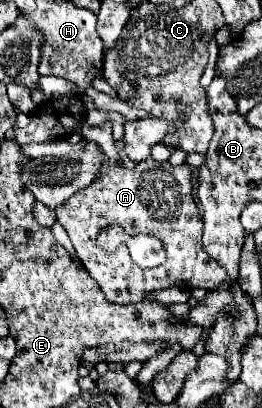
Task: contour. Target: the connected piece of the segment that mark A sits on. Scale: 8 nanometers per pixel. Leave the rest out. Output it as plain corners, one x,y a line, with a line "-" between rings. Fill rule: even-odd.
146,159
136,163
132,169
106,163
88,187
76,191
70,199
56,207
56,219
68,231
78,257
110,303
138,303
146,293
168,287
200,287
214,291
226,281
226,271
210,259
202,247
202,219
192,197
192,167
188,163
174,167
168,161
156,163
154,159
-
112,225
122,227
122,231
130,237
138,233
152,233
160,237
166,249
164,265
154,269
138,267
130,259
126,243
118,245
114,251
102,249
98,245
98,235

